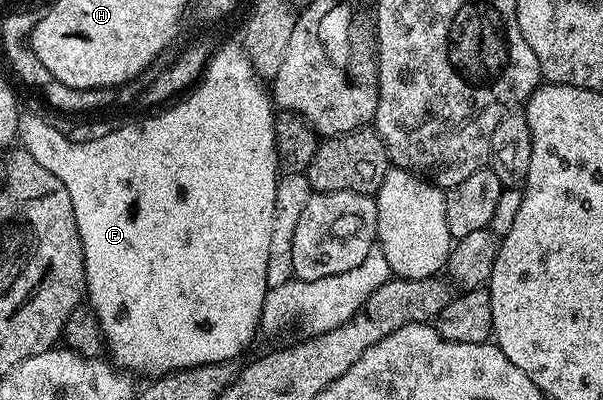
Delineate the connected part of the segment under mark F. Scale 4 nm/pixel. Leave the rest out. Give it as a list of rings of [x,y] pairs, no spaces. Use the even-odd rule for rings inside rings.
[[[233,44],[233,46],[224,46],[221,50],[219,47],[219,49],[213,53],[208,61],[207,69],[204,71],[200,80],[196,82],[194,89],[187,96],[181,97],[175,104],[161,109],[161,114],[156,114],[153,118],[144,118],[141,122],[129,121],[118,131],[111,132],[110,136],[103,137],[102,140],[95,140],[86,144],[72,143],[63,129],[60,131],[58,127],[51,126],[46,119],[39,118],[36,114],[28,114],[28,112],[21,113],[20,133],[18,135],[19,145],[26,152],[30,152],[30,156],[34,156],[34,160],[38,160],[38,164],[42,164],[42,168],[46,168],[46,172],[54,172],[54,176],[58,176],[58,180],[62,180],[62,184],[66,184],[66,192],[70,192],[70,204],[74,204],[74,216],[78,220],[78,236],[82,240],[82,252],[84,253],[84,267],[86,268],[86,302],[87,305],[91,306],[92,311],[96,313],[96,319],[100,322],[100,327],[104,333],[107,353],[109,355],[112,353],[112,355],[110,355],[111,361],[119,366],[121,370],[127,370],[136,376],[139,376],[139,374],[163,376],[165,374],[173,374],[176,370],[189,370],[195,366],[213,366],[215,362],[230,362],[239,359],[239,354],[251,344],[252,337],[254,337],[255,334],[258,334],[258,331],[260,330],[262,304],[266,300],[266,296],[270,289],[268,281],[266,280],[266,260],[270,256],[270,228],[274,224],[276,180],[278,171],[281,169],[280,157],[276,155],[276,114],[274,113],[274,103],[270,97],[269,91],[265,89],[265,87],[263,90],[260,86],[263,86],[262,80],[256,75],[256,70],[250,64],[248,57],[244,55],[243,49],[241,49],[239,45]]]

